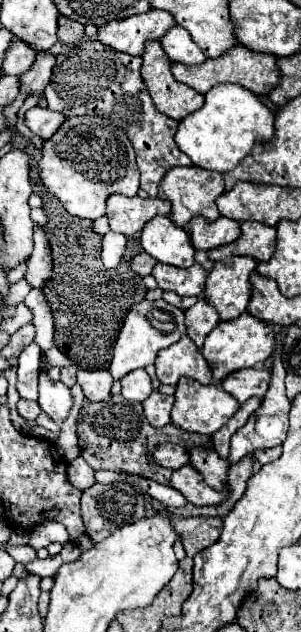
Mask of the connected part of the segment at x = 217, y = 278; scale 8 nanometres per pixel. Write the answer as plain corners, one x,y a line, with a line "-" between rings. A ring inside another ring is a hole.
244,255
216,261
206,279
204,299
218,309
222,321
240,317
250,301
250,275
256,271
256,259

